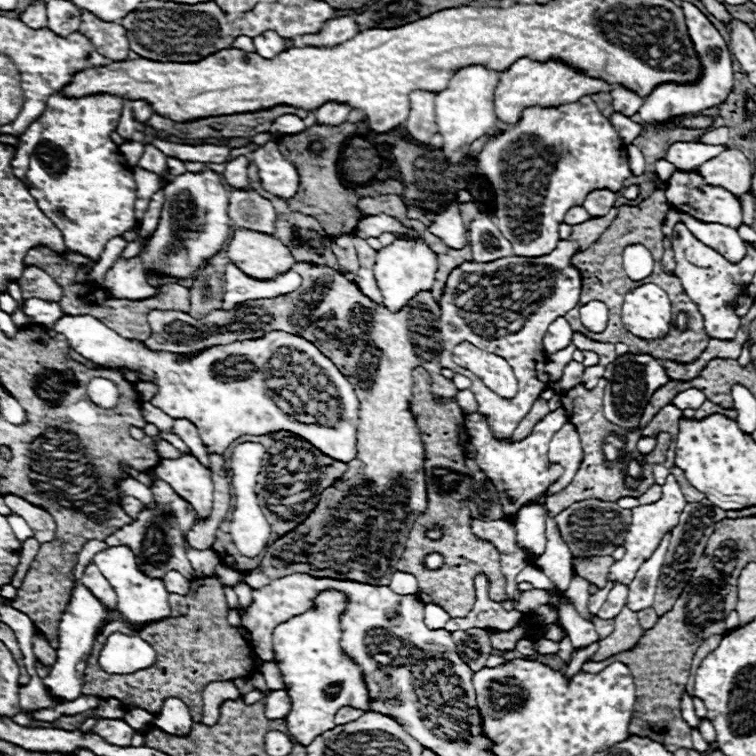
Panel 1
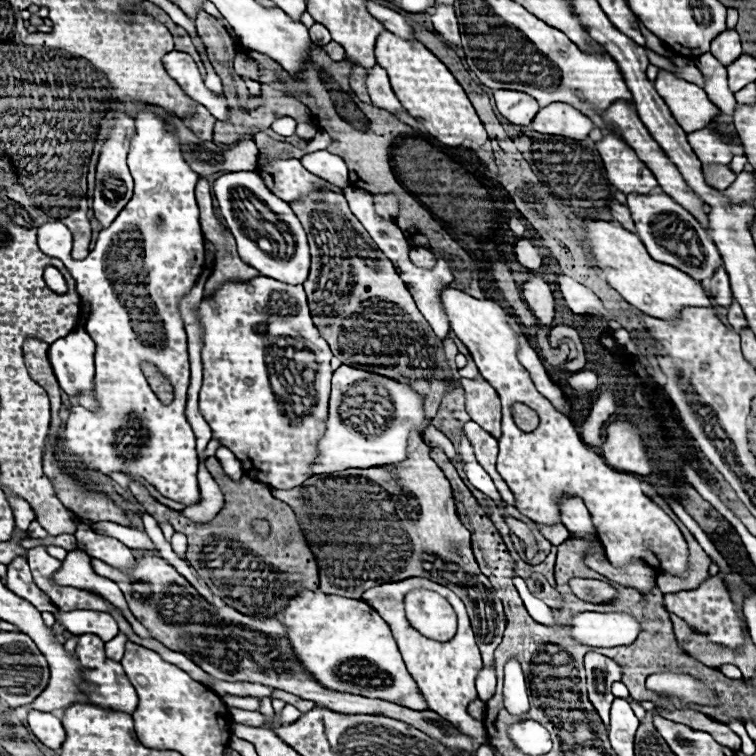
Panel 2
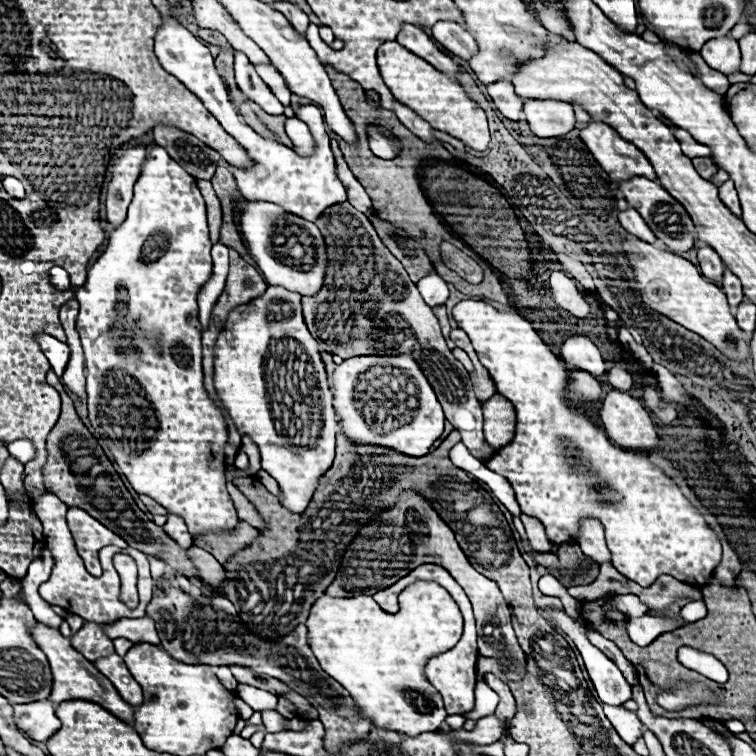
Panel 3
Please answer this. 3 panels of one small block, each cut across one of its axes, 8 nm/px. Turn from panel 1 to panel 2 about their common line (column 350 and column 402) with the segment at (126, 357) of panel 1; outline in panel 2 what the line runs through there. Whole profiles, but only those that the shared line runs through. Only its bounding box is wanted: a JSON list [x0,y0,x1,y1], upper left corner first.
[312,364,430,474]

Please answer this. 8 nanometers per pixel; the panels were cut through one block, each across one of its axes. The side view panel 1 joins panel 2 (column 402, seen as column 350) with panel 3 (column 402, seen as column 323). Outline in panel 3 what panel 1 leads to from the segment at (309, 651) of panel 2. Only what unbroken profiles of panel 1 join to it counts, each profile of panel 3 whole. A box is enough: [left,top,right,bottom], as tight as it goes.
[306,582,462,736]

